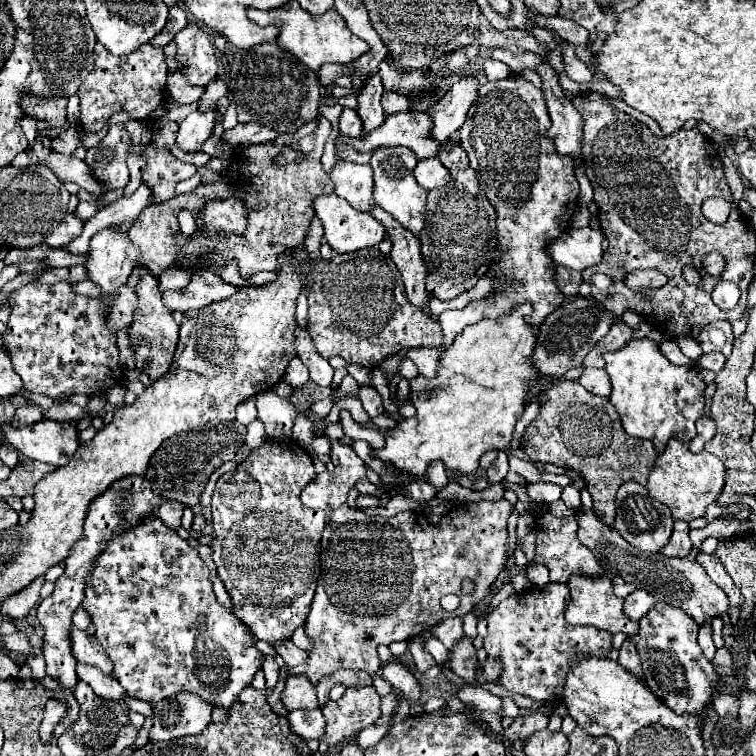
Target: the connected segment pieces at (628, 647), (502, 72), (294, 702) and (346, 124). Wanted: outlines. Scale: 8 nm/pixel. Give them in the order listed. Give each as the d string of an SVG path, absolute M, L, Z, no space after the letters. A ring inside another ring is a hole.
M627 637L625 643L621 645L621 653L619 653L619 663L629 669L631 673L641 673L643 675L643 669L641 669L641 657L639 657L639 651L635 647L635 641L633 637Z
M491 57L483 59L483 71L485 71L485 75L487 75L489 81L499 81L499 79L511 77L511 73L513 73L505 63L495 61L495 59L491 59Z
M305 675L287 677L281 699L283 699L283 705L287 707L287 711L317 709L319 707L315 687L313 687L313 683L309 683L309 679L305 679Z
M343 109L341 117L339 117L339 131L349 135L349 137L359 137L363 133L361 127L361 117L355 113L355 109Z

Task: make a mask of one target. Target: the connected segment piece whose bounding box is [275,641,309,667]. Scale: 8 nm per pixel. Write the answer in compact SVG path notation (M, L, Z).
M291 641L279 643L275 649L277 649L277 653L279 653L279 655L285 659L287 667L297 667L297 665L305 663L305 659L309 657L309 653L307 653L307 651L303 651L303 649L295 647Z

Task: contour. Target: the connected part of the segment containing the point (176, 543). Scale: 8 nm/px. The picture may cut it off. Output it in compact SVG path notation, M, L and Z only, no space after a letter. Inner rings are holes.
M149 517L139 527L109 541L87 579L83 609L95 625L97 641L115 665L113 675L133 699L155 703L175 693L191 691L215 707L231 707L239 691L251 683L253 675L263 665L263 655L247 637L249 629L217 603L209 569L197 549L181 539L177 531L165 527L159 517Z

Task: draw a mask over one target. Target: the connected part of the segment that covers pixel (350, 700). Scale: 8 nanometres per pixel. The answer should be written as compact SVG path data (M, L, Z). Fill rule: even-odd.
M347 687L339 701L327 701L321 711L327 719L323 741L337 745L381 717L381 697L375 687Z

